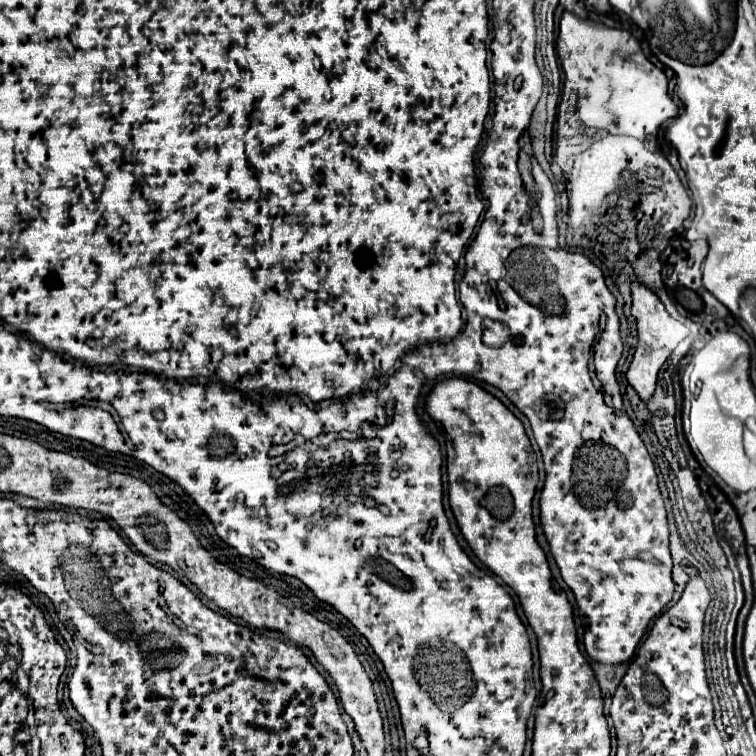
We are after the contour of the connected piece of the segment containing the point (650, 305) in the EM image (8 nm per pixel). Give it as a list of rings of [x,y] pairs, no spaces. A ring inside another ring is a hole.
[[[633,281],[631,293],[633,293],[631,315],[637,321],[637,347],[635,347],[635,355],[633,355],[633,361],[631,361],[629,371],[627,371],[627,379],[629,379],[629,385],[639,393],[639,397],[643,401],[647,401],[655,391],[659,369],[669,359],[671,351],[679,345],[679,341],[683,341],[689,335],[689,329],[665,311],[663,303],[659,301],[659,297],[649,287]]]

